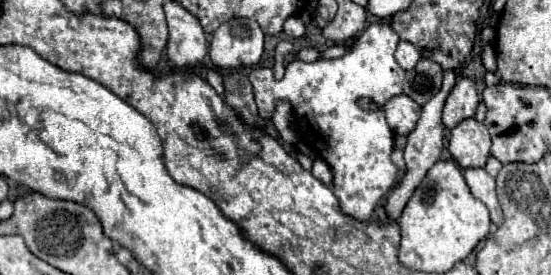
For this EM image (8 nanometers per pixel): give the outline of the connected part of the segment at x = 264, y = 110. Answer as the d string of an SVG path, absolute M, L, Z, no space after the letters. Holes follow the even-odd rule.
M372 24L368 26L360 38L348 48L348 52L342 58L336 60L316 60L316 62L300 62L294 60L286 66L286 74L282 80L274 80L270 68L256 68L250 72L250 82L254 88L258 114L262 118L270 118L274 114L278 100L288 100L296 112L296 126L302 130L304 138L312 142L312 148L322 156L332 174L334 174L334 196L340 200L340 208L346 216L356 218L360 222L368 222L372 218L372 212L380 198L388 194L388 190L394 186L398 168L390 160L390 152L394 148L394 132L390 130L384 112L380 110L392 96L402 94L402 80L404 70L394 60L394 52L400 38L390 30L388 24ZM360 98L372 100L378 110L366 110L358 106Z

